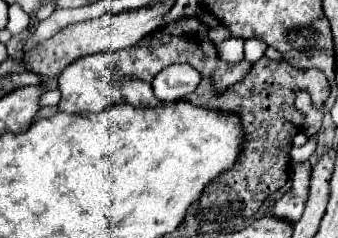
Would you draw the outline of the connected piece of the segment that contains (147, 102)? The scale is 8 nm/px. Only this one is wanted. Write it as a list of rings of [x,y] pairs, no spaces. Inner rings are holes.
[[[126,79],[120,83],[122,85],[122,93],[126,97],[126,103],[130,103],[132,107],[162,107],[164,103],[158,101],[152,93],[152,87],[148,83],[142,83],[138,79]]]

